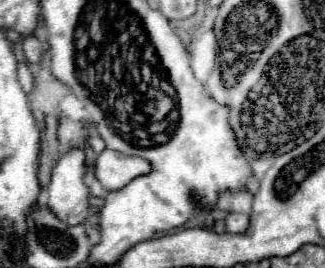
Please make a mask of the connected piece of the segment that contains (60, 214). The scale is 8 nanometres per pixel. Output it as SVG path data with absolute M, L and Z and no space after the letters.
M71 149L59 159L49 183L47 205L51 213L67 225L79 225L89 213L89 189L83 183L85 153Z

